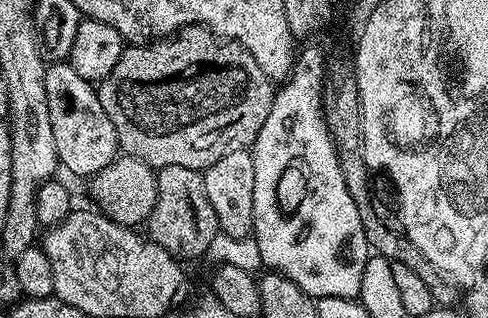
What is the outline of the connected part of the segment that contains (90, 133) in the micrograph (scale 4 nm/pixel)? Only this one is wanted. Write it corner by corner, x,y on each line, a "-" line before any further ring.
51,63
45,69
45,88
47,89
47,109
51,117
51,133
55,133
55,149
57,150
57,162
62,168
65,167
73,175
85,175
92,177
101,169
107,169
119,154
117,146
117,134
115,125
111,125
111,117
103,113
103,105
97,96
97,87
89,83
69,64

